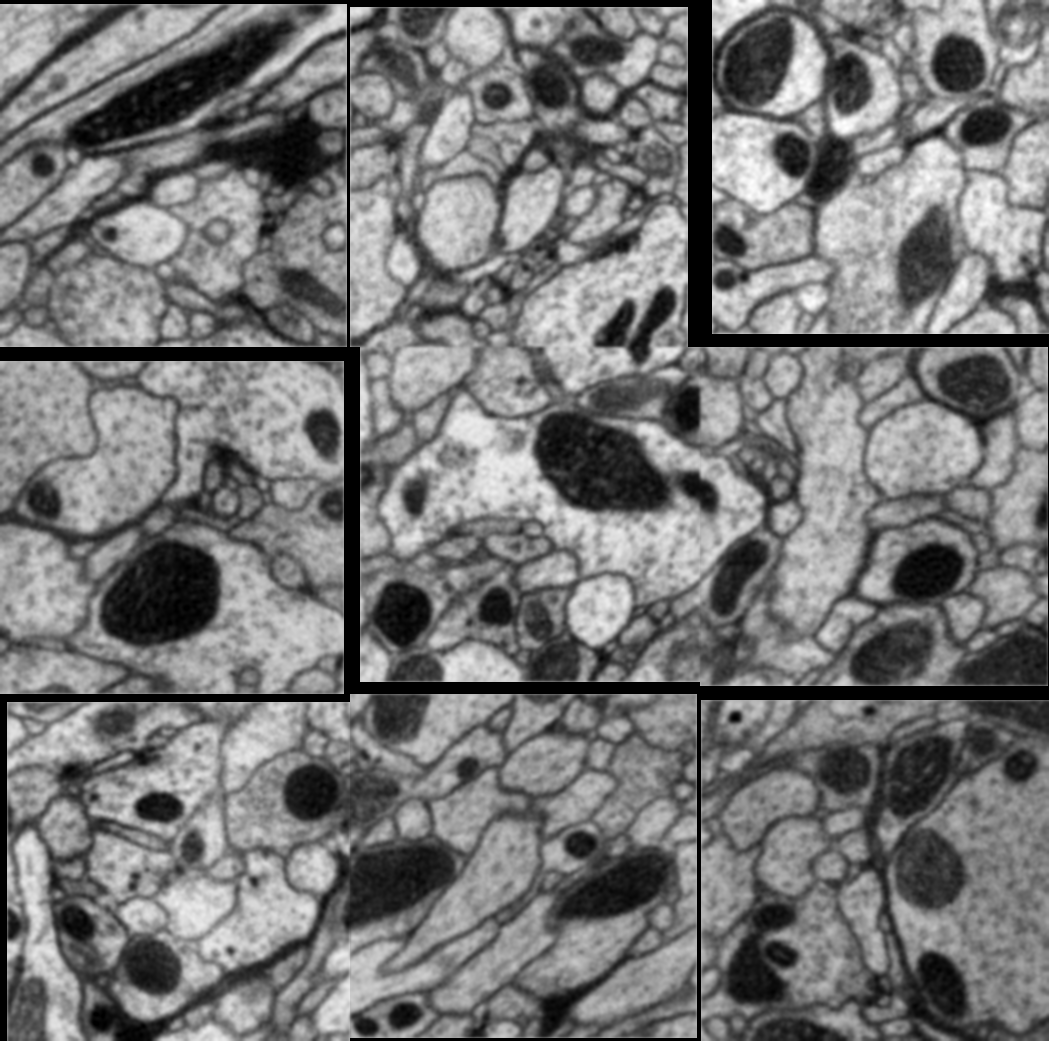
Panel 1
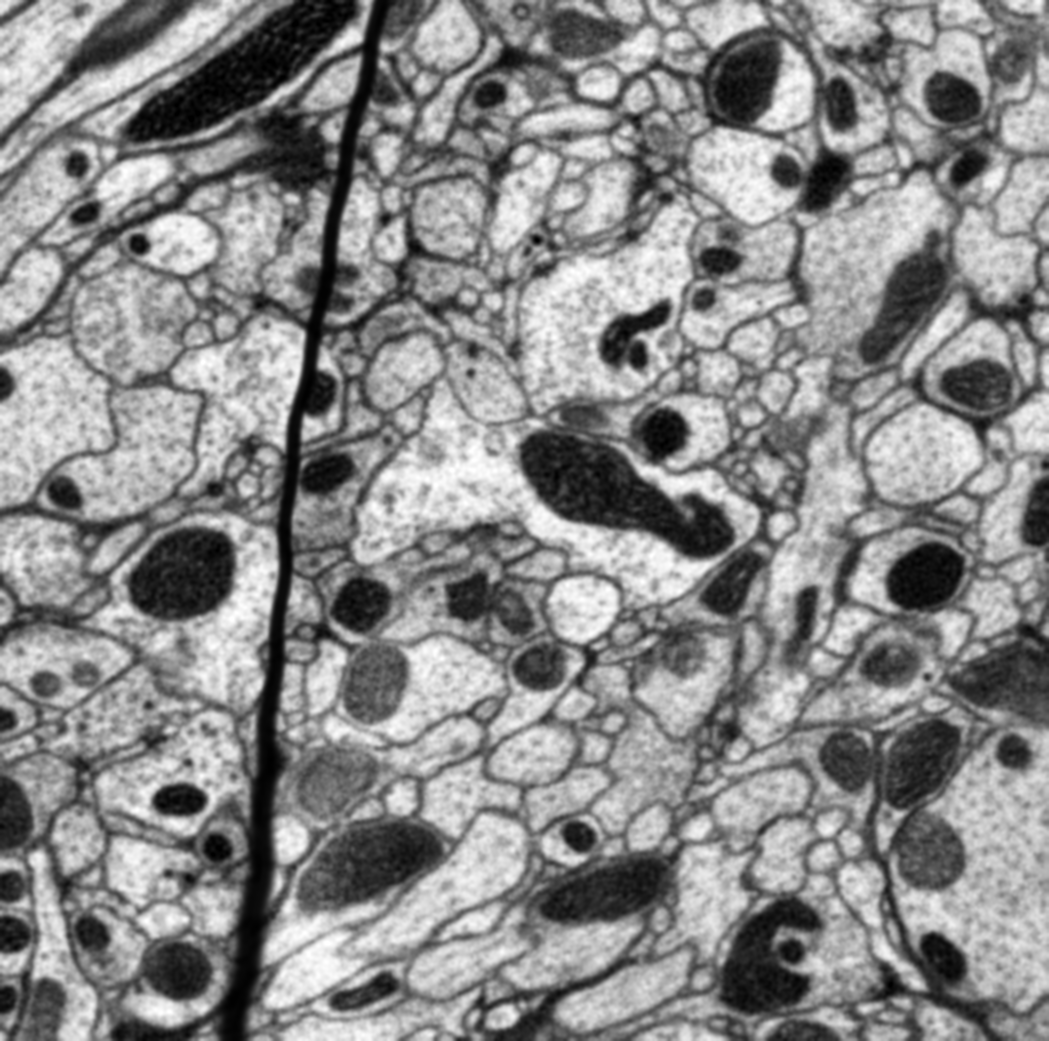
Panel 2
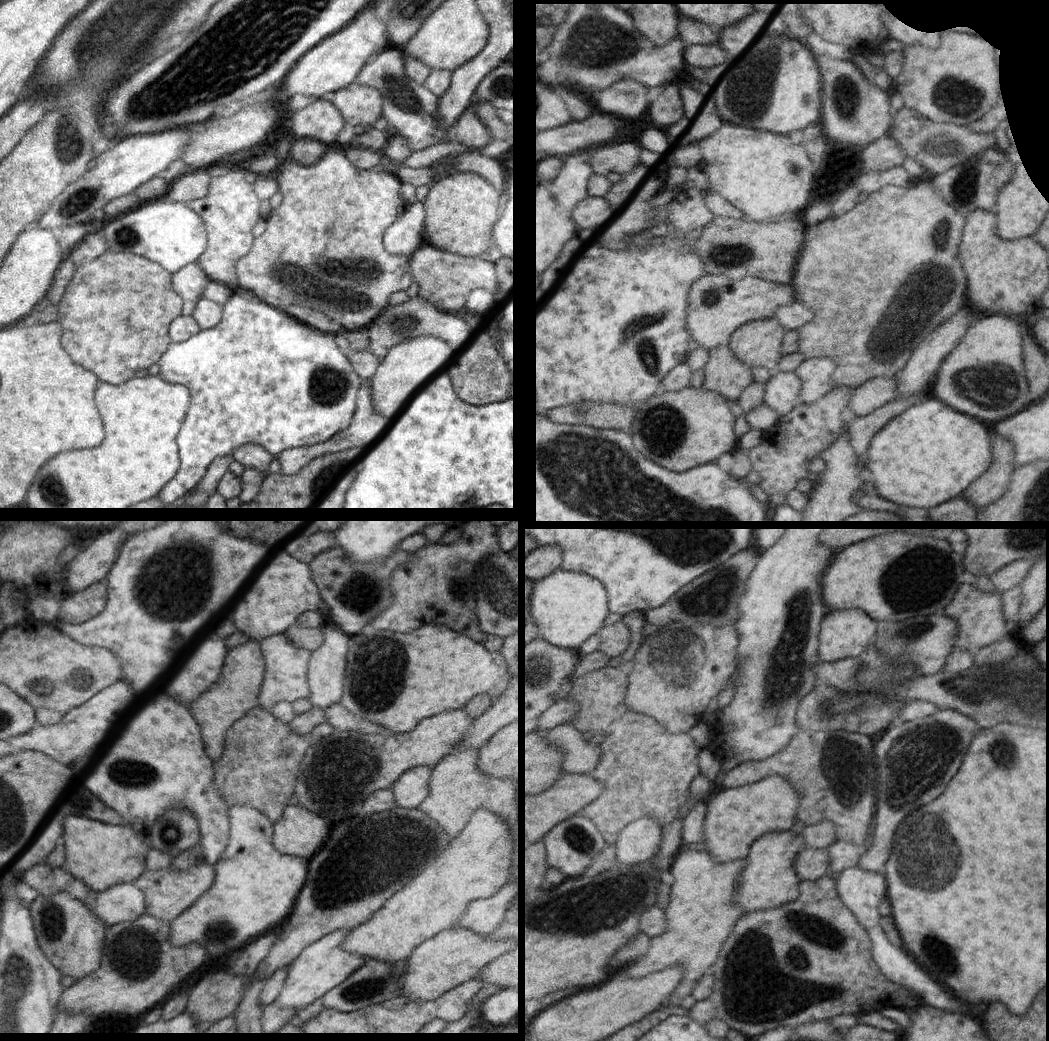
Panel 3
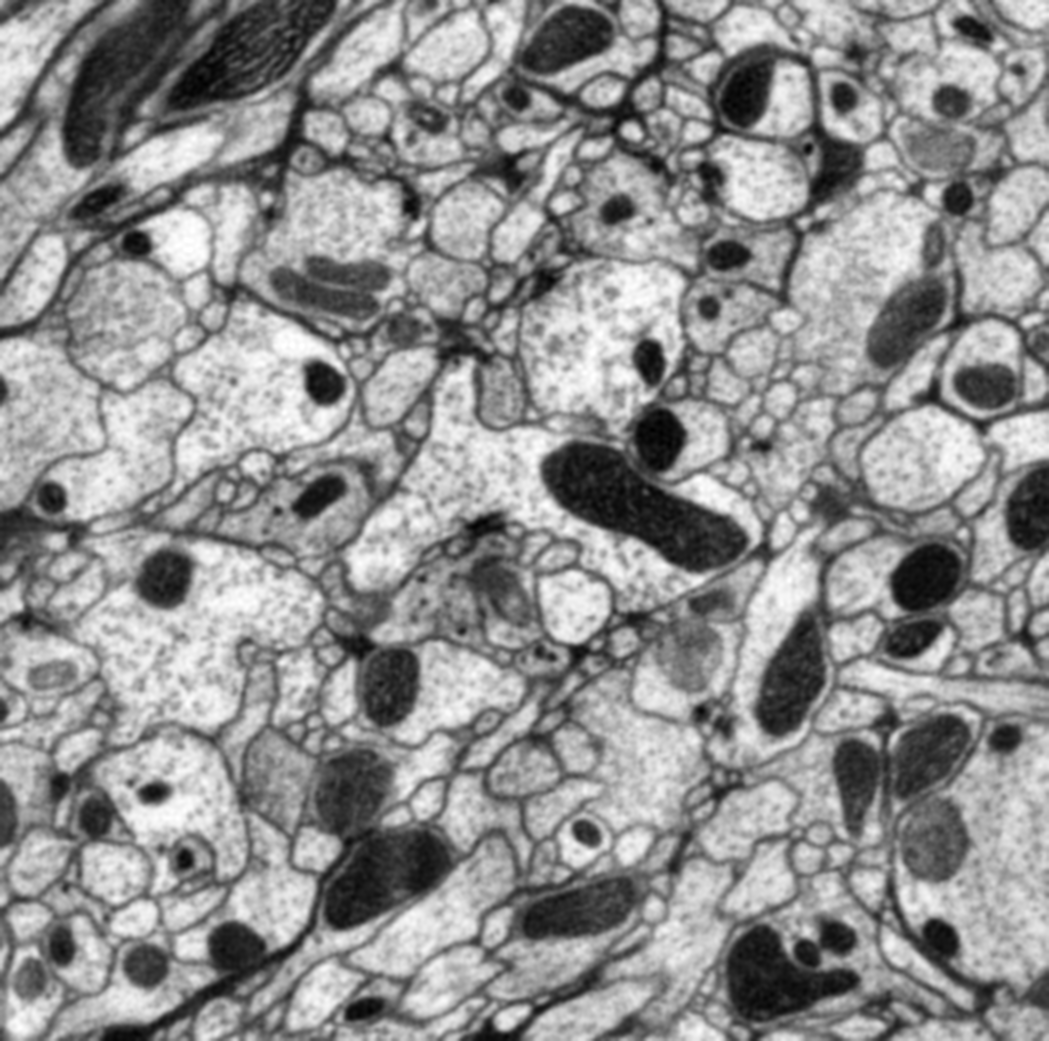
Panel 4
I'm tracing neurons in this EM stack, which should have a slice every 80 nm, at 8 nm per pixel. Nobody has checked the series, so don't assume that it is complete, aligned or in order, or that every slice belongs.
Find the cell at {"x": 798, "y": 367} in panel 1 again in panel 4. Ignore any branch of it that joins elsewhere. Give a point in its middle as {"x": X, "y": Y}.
{"x": 782, "y": 398}

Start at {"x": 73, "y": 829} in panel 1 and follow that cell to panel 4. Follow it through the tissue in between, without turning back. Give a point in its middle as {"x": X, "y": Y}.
{"x": 46, "y": 855}

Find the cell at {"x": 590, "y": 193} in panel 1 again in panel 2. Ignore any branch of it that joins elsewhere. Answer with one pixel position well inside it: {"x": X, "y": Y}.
{"x": 569, "y": 195}

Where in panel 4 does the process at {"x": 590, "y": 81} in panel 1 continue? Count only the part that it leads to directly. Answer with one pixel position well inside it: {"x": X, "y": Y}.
{"x": 607, "y": 94}

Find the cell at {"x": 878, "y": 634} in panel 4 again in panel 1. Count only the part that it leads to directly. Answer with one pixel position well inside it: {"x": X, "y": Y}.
{"x": 849, "y": 614}

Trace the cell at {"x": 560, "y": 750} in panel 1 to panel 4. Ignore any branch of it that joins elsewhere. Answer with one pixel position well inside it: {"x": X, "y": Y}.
{"x": 529, "y": 768}

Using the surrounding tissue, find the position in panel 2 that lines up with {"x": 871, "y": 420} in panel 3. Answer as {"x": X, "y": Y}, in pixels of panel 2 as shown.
{"x": 863, "y": 422}

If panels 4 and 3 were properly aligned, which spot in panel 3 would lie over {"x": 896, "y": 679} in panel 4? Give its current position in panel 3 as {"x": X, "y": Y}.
{"x": 888, "y": 682}

